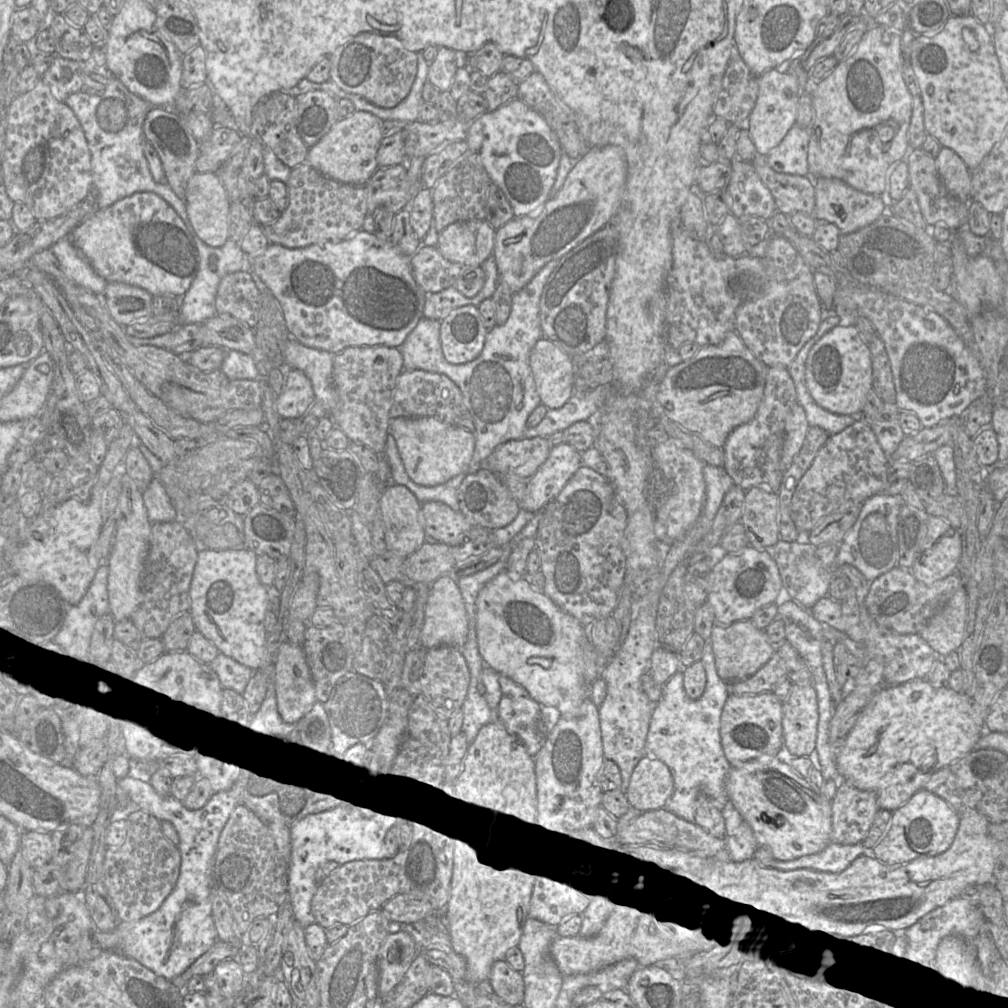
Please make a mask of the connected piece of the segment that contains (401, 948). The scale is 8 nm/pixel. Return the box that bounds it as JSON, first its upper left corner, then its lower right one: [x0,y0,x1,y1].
[378,931,417,997]

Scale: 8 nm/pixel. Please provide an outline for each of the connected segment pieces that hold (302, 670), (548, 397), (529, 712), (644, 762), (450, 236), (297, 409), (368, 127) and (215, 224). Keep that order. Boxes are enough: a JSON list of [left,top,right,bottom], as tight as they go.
[[274,641,318,724],[530,336,574,409],[496,674,548,758],[625,756,673,813],[437,220,495,266],[276,369,315,419],[306,110,383,186],[184,172,231,247]]

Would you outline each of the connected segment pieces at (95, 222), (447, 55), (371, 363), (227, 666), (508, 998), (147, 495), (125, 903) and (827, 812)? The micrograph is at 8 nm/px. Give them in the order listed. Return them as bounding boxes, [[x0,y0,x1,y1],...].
[[68,192,199,296],[427,46,466,92],[330,346,403,455],[208,653,256,695],[489,960,525,1005],[142,476,179,524],[103,809,181,921],[725,756,831,861]]

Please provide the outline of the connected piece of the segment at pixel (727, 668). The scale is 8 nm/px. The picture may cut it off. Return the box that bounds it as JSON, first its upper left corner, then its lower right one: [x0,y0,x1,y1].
[709,620,775,685]

